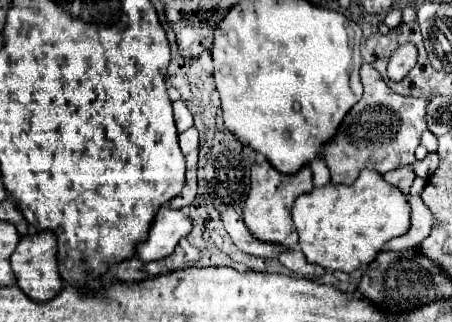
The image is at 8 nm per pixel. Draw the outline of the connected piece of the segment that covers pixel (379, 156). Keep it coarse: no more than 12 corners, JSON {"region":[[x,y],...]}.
{"region":[[370,64],[324,160],[334,184],[412,164],[426,100]]}

